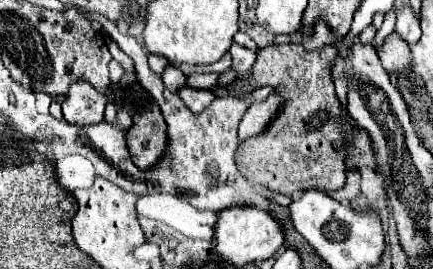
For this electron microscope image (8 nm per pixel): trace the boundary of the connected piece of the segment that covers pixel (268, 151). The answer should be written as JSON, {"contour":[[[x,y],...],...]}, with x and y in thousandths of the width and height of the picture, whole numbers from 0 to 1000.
{"contour":[[[630,164],[598,186],[584,260],[700,260],[700,364],[667,364],[612,491],[570,513],[547,543],[543,602],[570,669],[589,669],[674,740],[709,699],[778,706],[797,684],[801,632],[792,520],[806,513],[811,483],[801,439],[788,431],[792,409],[774,357],[764,290],[769,223],[774,178],[764,171],[732,193],[709,193],[686,164]]]}

